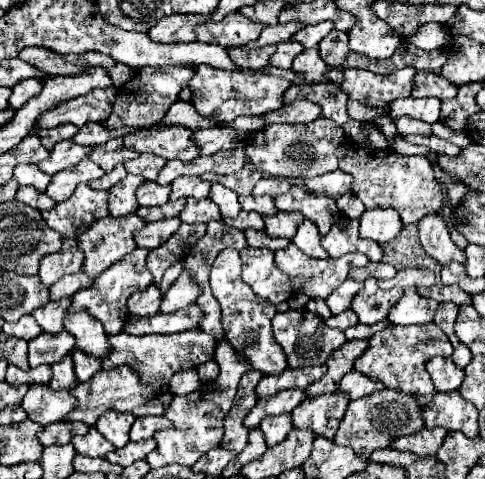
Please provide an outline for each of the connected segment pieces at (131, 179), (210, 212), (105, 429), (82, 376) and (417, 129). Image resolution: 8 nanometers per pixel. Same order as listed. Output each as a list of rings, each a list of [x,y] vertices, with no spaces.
[[[128,174],[124,180],[120,180],[120,184],[116,184],[110,190],[110,200],[108,200],[108,210],[112,216],[126,216],[130,212],[136,212],[138,204],[136,204],[136,188],[140,184],[144,184],[146,180],[134,174]]]
[[[188,198],[188,204],[184,206],[184,210],[180,212],[180,220],[186,224],[196,224],[196,222],[210,222],[210,220],[220,220],[220,210],[218,206],[210,200],[196,200],[196,198]]]
[[[106,412],[96,422],[96,428],[102,436],[106,436],[108,442],[114,444],[114,448],[122,448],[128,444],[128,432],[136,418],[132,414],[124,412]]]
[[[78,350],[72,352],[72,358],[74,358],[74,370],[76,370],[78,382],[88,382],[100,370],[100,358],[88,356],[88,354],[78,352]]]
[[[402,116],[400,120],[394,120],[396,124],[396,130],[398,134],[406,136],[406,134],[422,134],[422,136],[432,136],[432,130],[426,122],[422,120],[416,120],[416,118],[408,118],[408,116]]]

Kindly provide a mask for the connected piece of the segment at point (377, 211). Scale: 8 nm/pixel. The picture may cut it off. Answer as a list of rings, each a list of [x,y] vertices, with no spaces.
[[[374,208],[366,210],[360,216],[360,238],[376,240],[378,244],[390,242],[402,230],[400,216],[392,208]]]

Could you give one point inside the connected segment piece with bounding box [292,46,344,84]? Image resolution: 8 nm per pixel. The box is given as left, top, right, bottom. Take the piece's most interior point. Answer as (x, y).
(309, 64)

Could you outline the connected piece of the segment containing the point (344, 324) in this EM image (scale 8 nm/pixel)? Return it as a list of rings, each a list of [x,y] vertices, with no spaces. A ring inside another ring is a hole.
[[[346,310],[346,312],[338,314],[338,316],[330,316],[330,318],[326,320],[326,324],[328,324],[330,328],[346,330],[346,328],[350,328],[352,324],[358,324],[358,316],[356,316],[352,310]]]

